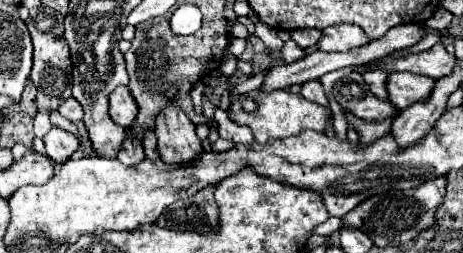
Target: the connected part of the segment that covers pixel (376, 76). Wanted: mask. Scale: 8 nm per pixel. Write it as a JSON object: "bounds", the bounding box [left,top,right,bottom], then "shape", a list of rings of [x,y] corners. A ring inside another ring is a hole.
{"bounds":[363,70,389,100],"shape":[[[381,70],[381,72],[367,72],[367,74],[363,74],[365,82],[371,86],[369,90],[371,90],[373,94],[377,94],[377,98],[381,98],[381,100],[385,100],[385,98],[387,98],[387,92],[385,92],[387,76],[389,76],[389,74],[387,74],[385,70]]]}

